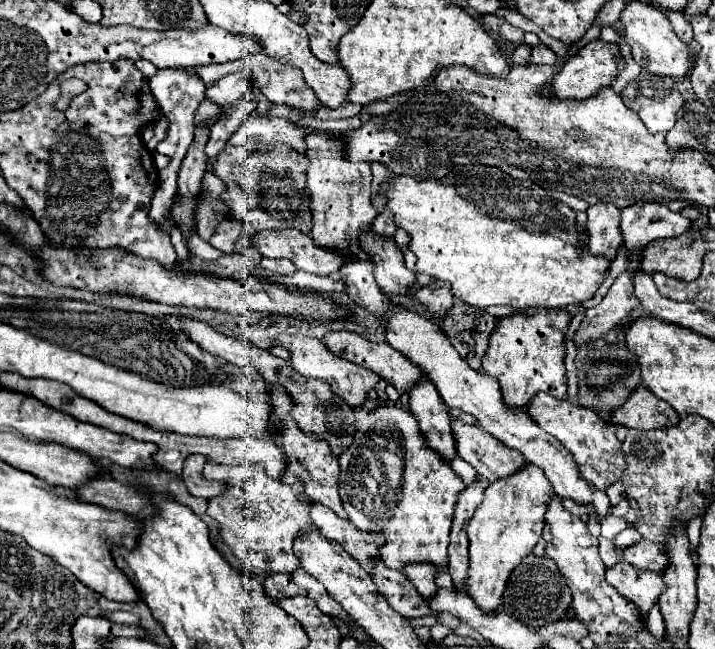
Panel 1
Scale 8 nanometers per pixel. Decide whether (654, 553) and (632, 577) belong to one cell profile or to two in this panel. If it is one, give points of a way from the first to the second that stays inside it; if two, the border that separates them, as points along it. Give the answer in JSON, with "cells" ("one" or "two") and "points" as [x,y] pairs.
{"cells":"two","points":[[625,561],[628,564],[632,564],[632,566],[635,566],[636,568],[640,568],[640,570],[651,570],[652,572],[663,573]]}

